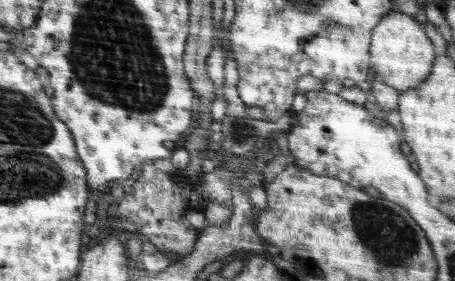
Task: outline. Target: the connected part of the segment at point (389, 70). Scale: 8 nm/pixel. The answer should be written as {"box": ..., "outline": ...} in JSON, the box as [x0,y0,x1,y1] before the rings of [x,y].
{"box":[369,8,435,92],"outline":[[[393,8],[372,31],[369,52],[373,75],[398,92],[420,87],[420,83],[430,75],[435,58],[434,46],[426,29],[422,29],[420,22],[412,16],[394,12]]]}

